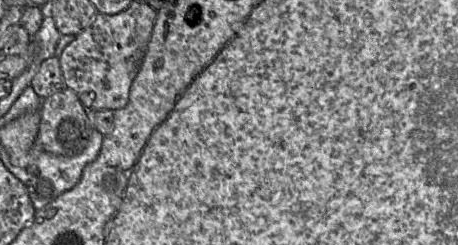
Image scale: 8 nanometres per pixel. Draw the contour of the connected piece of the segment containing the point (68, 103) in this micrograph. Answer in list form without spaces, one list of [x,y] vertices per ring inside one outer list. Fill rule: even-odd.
[[[69,88],[60,89],[42,99],[41,121],[35,143],[57,156],[72,157],[80,154],[89,144],[94,130],[93,113],[82,104],[74,91]]]

